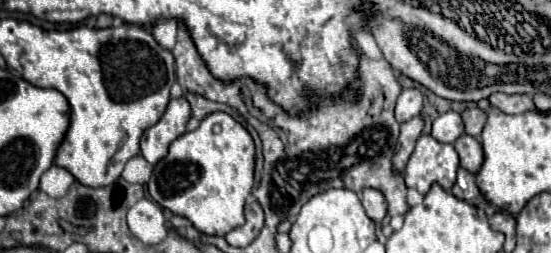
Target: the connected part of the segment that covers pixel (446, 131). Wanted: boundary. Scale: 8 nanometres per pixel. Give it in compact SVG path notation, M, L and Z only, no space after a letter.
M445 112L441 114L435 122L433 122L433 138L437 142L447 142L447 144L453 144L461 134L463 134L463 120L457 112Z

